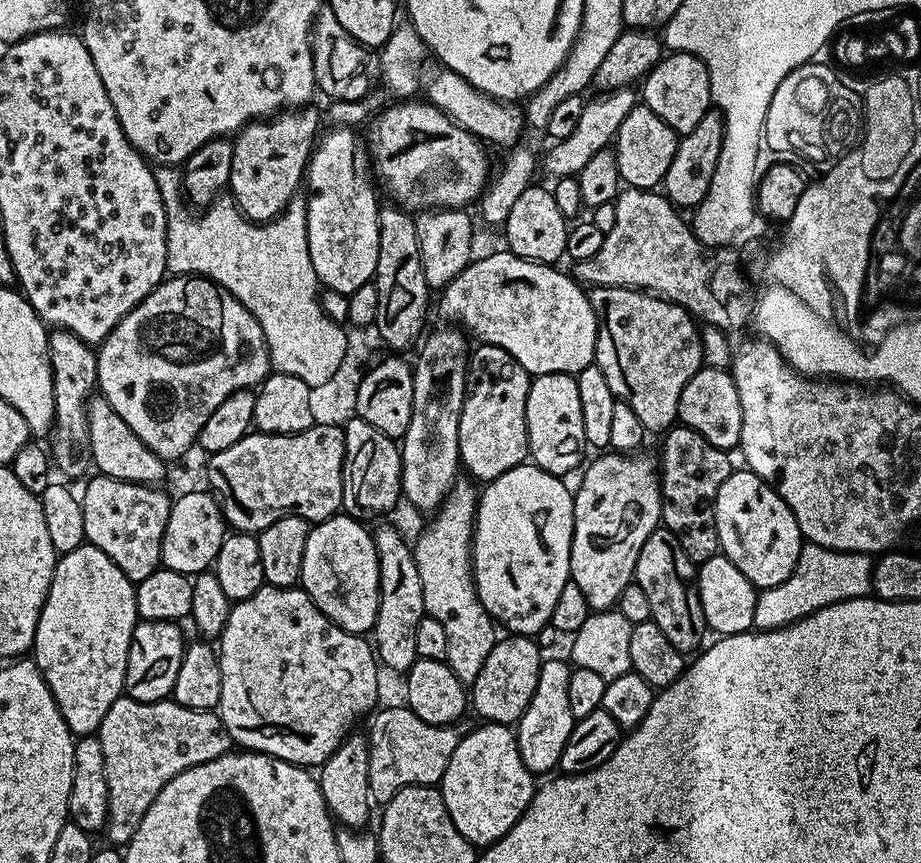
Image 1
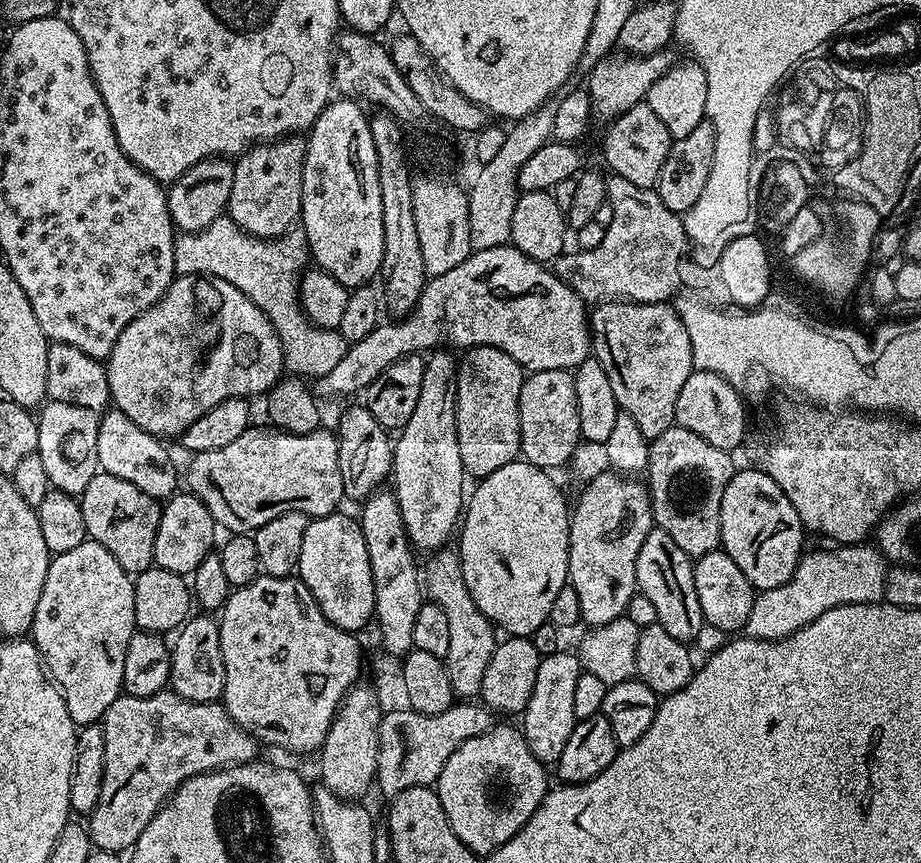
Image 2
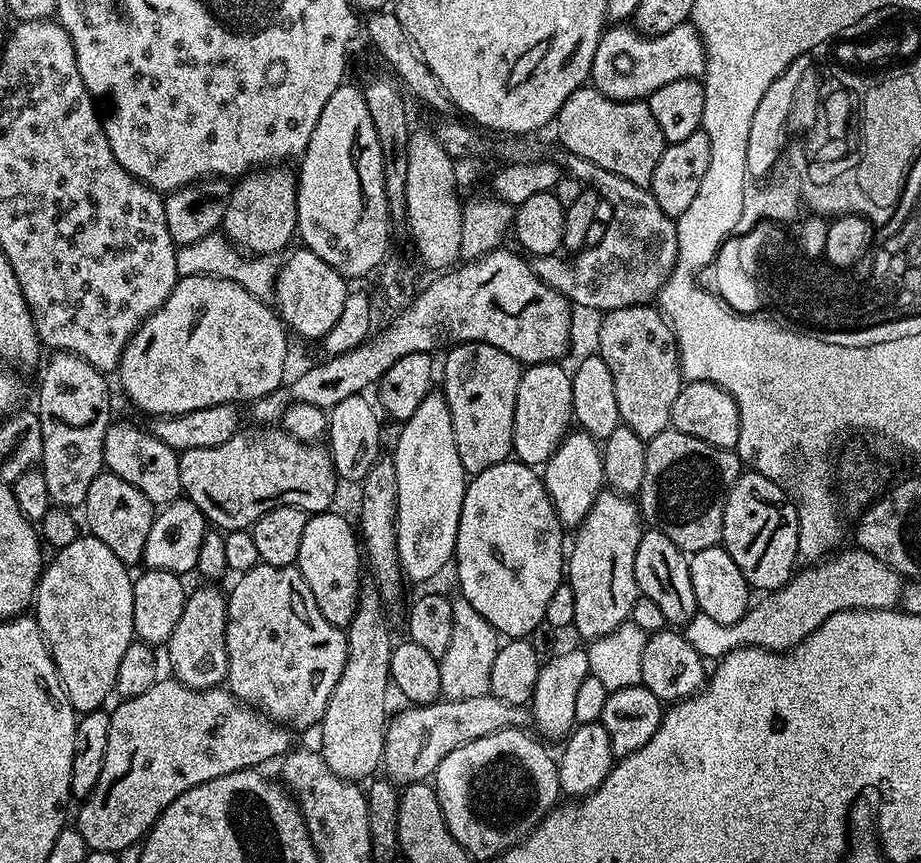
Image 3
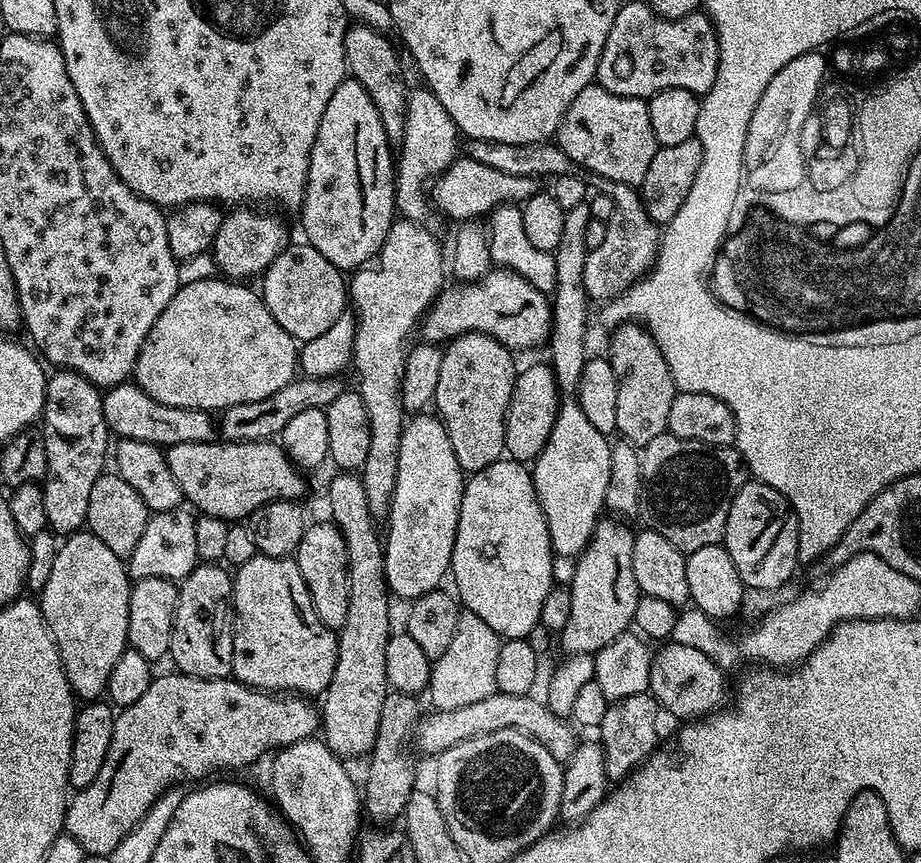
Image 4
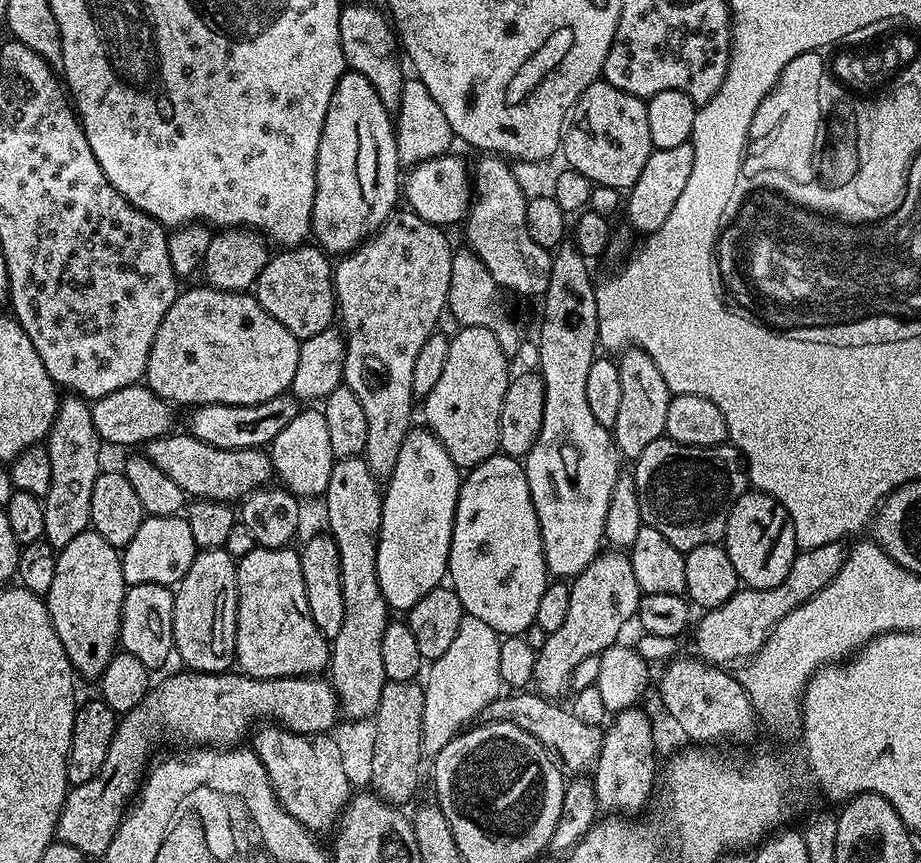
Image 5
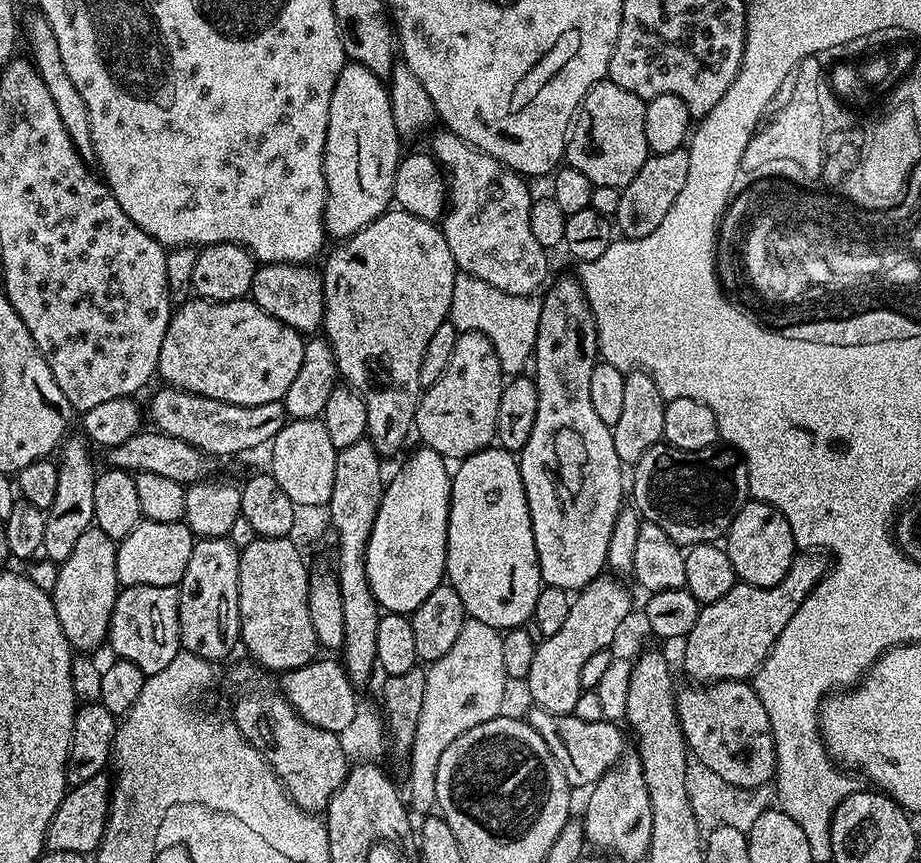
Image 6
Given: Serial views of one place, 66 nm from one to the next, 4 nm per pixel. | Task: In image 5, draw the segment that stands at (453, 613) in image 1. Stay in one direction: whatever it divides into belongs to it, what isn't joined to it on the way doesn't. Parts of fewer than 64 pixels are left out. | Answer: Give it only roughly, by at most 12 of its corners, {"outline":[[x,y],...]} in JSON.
{"outline":[[466,614],[423,681],[425,757],[501,695],[500,633]]}

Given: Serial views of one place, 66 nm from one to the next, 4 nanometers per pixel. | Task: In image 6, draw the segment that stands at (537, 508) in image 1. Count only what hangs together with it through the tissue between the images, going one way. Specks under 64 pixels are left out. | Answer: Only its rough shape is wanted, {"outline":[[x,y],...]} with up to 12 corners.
{"outline":[[520,461],[452,472],[446,580],[465,613],[527,625],[542,587]]}

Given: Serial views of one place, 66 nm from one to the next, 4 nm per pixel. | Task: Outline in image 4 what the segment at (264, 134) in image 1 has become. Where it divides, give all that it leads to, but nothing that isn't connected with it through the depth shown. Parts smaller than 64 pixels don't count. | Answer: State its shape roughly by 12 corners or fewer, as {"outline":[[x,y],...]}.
{"outline":[[236,206],[210,255],[227,279],[259,277],[288,247],[268,210]]}

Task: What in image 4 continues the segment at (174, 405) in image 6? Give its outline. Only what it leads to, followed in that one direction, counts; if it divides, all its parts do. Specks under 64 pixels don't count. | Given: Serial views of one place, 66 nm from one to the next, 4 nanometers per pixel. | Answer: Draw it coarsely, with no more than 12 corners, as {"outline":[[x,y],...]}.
{"outline":[[340,376],[293,378],[223,409],[224,440],[272,440],[302,410],[327,409]]}

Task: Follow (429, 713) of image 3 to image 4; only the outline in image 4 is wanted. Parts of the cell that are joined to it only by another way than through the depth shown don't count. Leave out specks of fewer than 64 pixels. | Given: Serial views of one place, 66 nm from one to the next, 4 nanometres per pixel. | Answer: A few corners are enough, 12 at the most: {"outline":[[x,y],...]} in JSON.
{"outline":[[495,692],[432,710],[414,744],[432,758],[482,734],[518,730],[566,762],[577,729],[536,694]]}

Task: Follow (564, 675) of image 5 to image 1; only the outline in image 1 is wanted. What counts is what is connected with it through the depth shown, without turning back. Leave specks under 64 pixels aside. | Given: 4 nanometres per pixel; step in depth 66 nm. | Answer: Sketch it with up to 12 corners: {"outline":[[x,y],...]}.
{"outline":[[614,451],[572,497],[570,580],[617,607],[662,524],[655,455]]}

